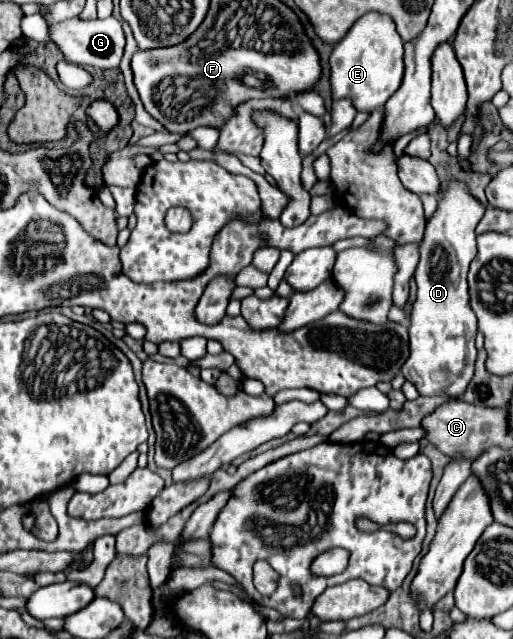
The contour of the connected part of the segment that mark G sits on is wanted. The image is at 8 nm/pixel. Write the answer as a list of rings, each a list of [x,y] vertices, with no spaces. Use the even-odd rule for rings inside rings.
[[[71,17],[65,21],[47,23],[47,27],[49,27],[51,41],[61,50],[66,61],[77,65],[93,65],[99,69],[119,67],[119,61],[123,57],[123,47],[125,47],[125,35],[123,35],[121,23],[115,17],[93,19],[93,21]]]

